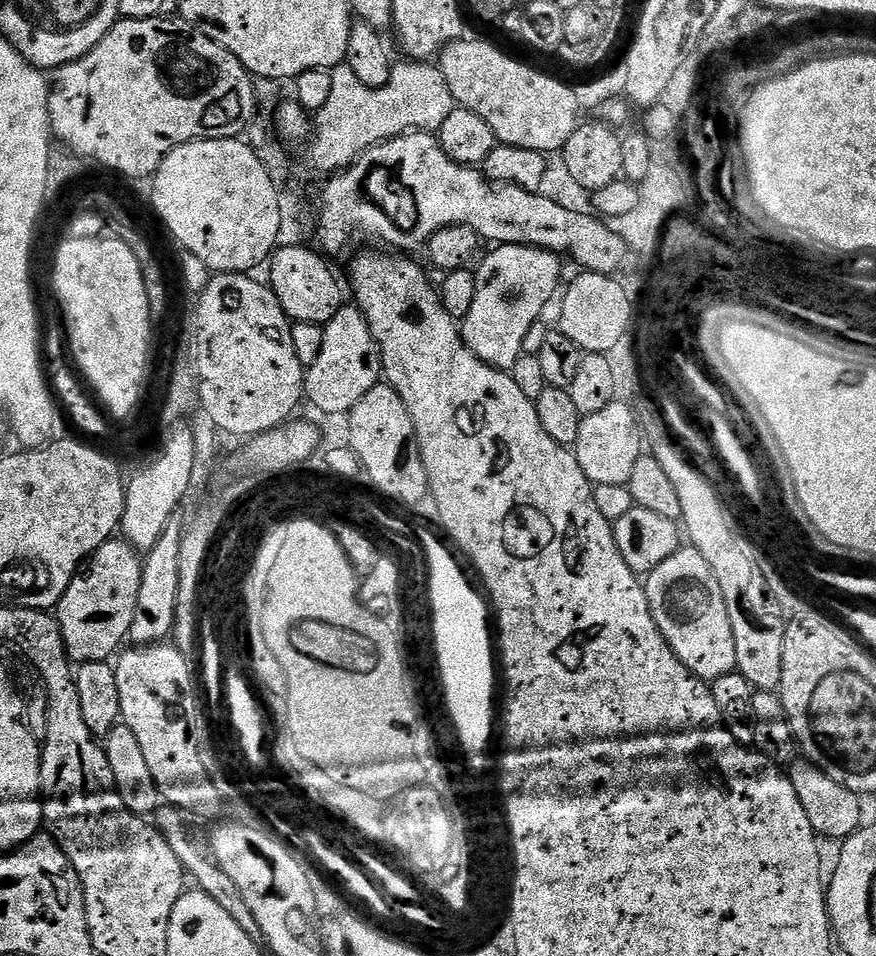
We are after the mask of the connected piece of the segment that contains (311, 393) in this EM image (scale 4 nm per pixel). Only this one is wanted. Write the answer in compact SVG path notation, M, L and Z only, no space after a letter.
M348 302L324 325L322 351L318 353L314 366L306 369L304 374L304 395L307 403L312 403L318 411L325 412L328 416L343 417L354 406L358 406L358 402L362 402L362 398L366 398L366 394L370 394L376 384L381 383L383 370L380 351L374 342L374 334L370 334L370 326L362 310L355 303Z

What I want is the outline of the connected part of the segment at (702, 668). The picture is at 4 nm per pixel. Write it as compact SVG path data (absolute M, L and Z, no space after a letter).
M679 547L670 558L654 566L643 586L658 630L692 675L711 682L736 671L734 630L730 630L726 598L722 598L722 589L714 579L714 570L710 570L706 558L702 558L696 548Z

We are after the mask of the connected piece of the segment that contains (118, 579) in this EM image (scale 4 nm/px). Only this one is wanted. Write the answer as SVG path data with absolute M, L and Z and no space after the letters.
M110 539L98 546L98 550L88 557L54 609L68 658L73 665L93 664L99 660L108 662L121 651L120 643L128 640L130 621L134 618L134 610L138 606L138 586L142 586L142 556L127 540Z

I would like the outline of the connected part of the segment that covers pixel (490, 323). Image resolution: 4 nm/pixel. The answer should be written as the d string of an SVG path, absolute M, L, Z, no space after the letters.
M502 244L491 250L493 252L481 262L480 268L475 269L474 302L460 324L460 334L464 337L466 346L474 350L474 354L478 354L482 362L495 368L511 370L522 354L522 342L525 341L530 326L545 315L544 307L551 302L552 295L561 291L561 257L557 253L547 252L544 248L528 248L524 244Z

